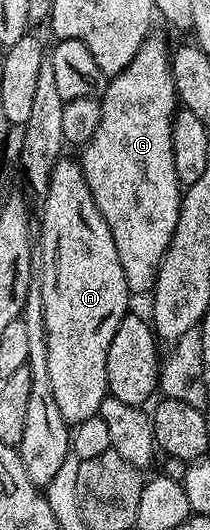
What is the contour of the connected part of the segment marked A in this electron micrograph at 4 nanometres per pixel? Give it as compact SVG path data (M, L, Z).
M68 156L58 161L50 176L50 188L43 199L45 207L39 218L39 281L41 283L43 316L47 332L47 368L51 376L51 392L55 392L55 401L63 420L76 424L91 416L100 414L103 400L109 394L107 384L107 348L126 314L130 313L129 298L131 291L127 276L123 276L123 264L119 264L119 251L103 220L103 212L87 188L87 180L81 171L80 161L73 162Z

